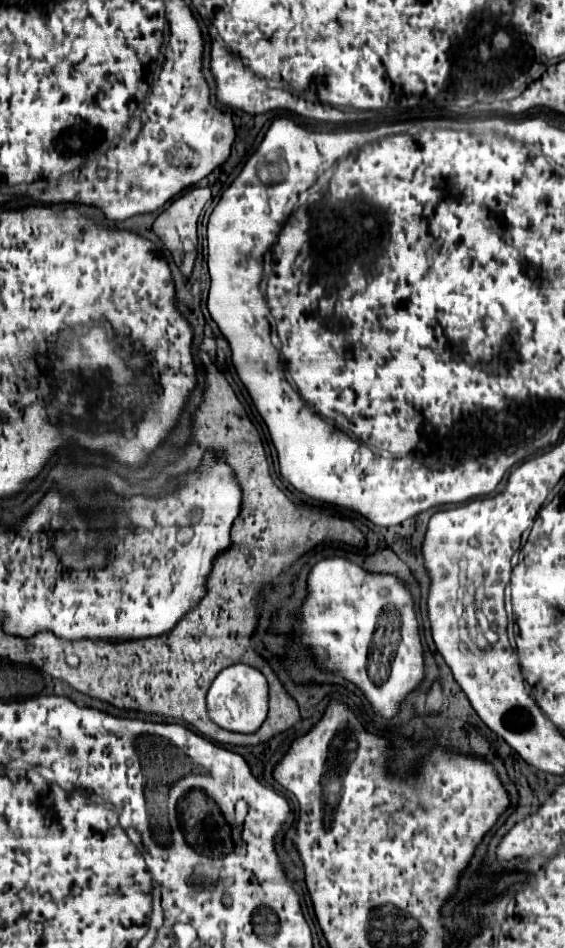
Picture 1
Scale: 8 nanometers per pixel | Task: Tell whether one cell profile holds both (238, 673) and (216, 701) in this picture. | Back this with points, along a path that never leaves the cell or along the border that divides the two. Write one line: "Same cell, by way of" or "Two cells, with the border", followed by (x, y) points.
Same cell, by way of (224, 682), (213, 697)

